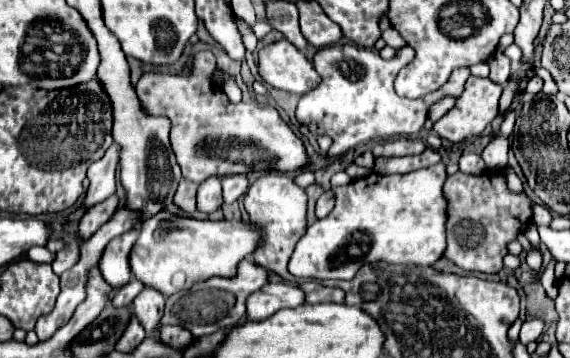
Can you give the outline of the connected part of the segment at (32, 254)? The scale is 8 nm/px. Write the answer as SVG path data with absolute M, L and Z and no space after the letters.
M44 246L30 248L26 256L28 256L30 260L36 260L36 262L52 262L52 260L54 260L54 254L52 254L52 252L48 252Z

